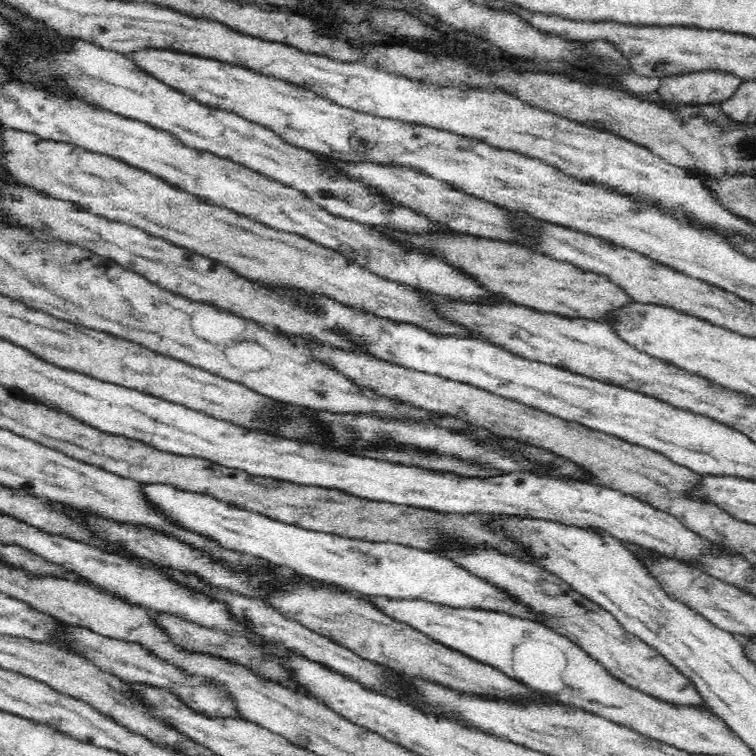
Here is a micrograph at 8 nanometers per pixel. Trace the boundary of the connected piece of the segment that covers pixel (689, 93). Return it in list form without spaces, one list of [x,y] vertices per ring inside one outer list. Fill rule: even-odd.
[[[699,70],[659,79],[657,99],[682,104],[716,105],[729,99],[744,80],[723,70]]]

